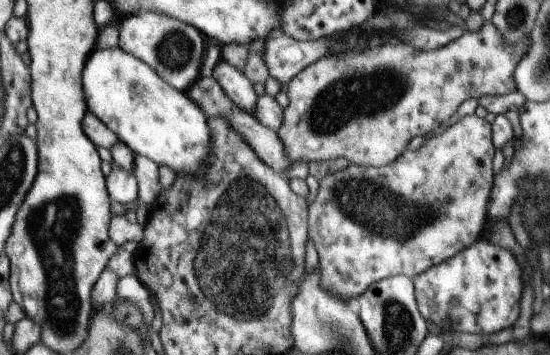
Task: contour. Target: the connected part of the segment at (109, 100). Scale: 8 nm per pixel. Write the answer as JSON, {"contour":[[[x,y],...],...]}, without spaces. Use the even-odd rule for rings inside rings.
{"contour":[[[117,47],[93,51],[82,71],[82,90],[87,109],[97,116],[137,156],[145,156],[174,169],[177,176],[204,176],[212,146],[211,131],[204,111],[186,94],[170,86],[148,65]]]}

